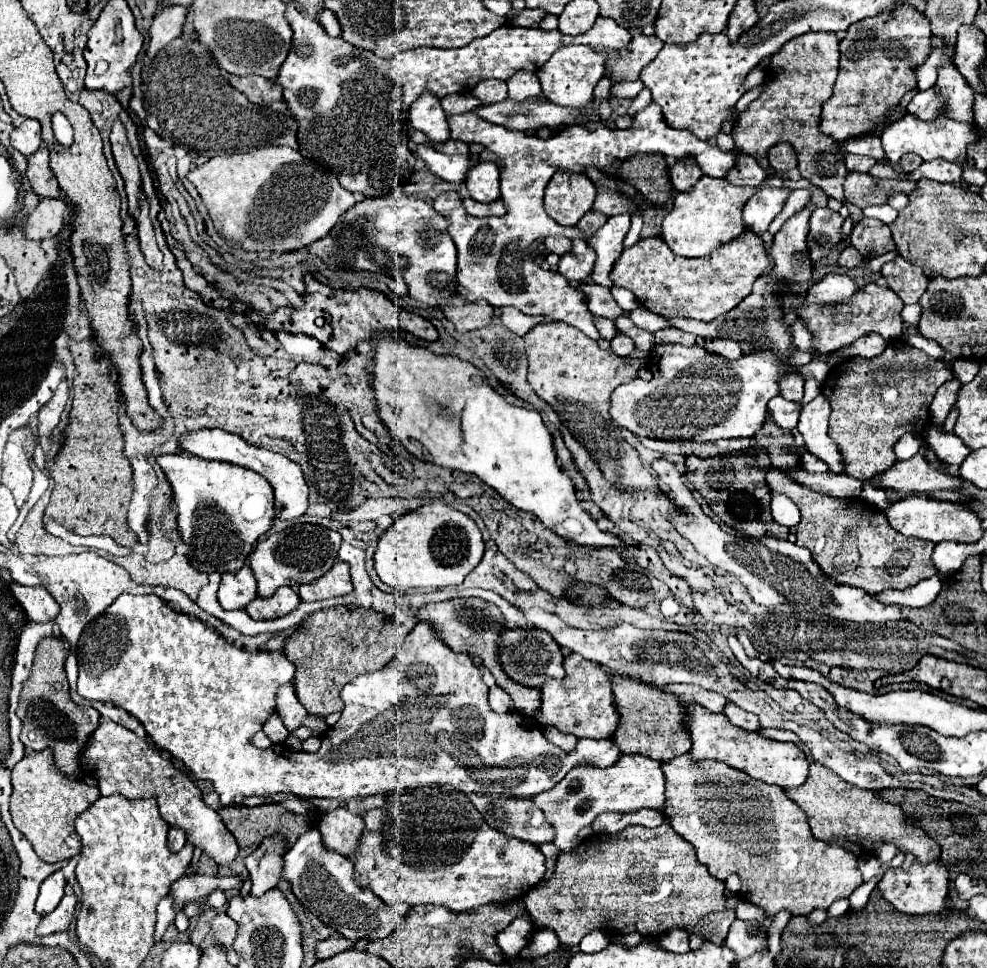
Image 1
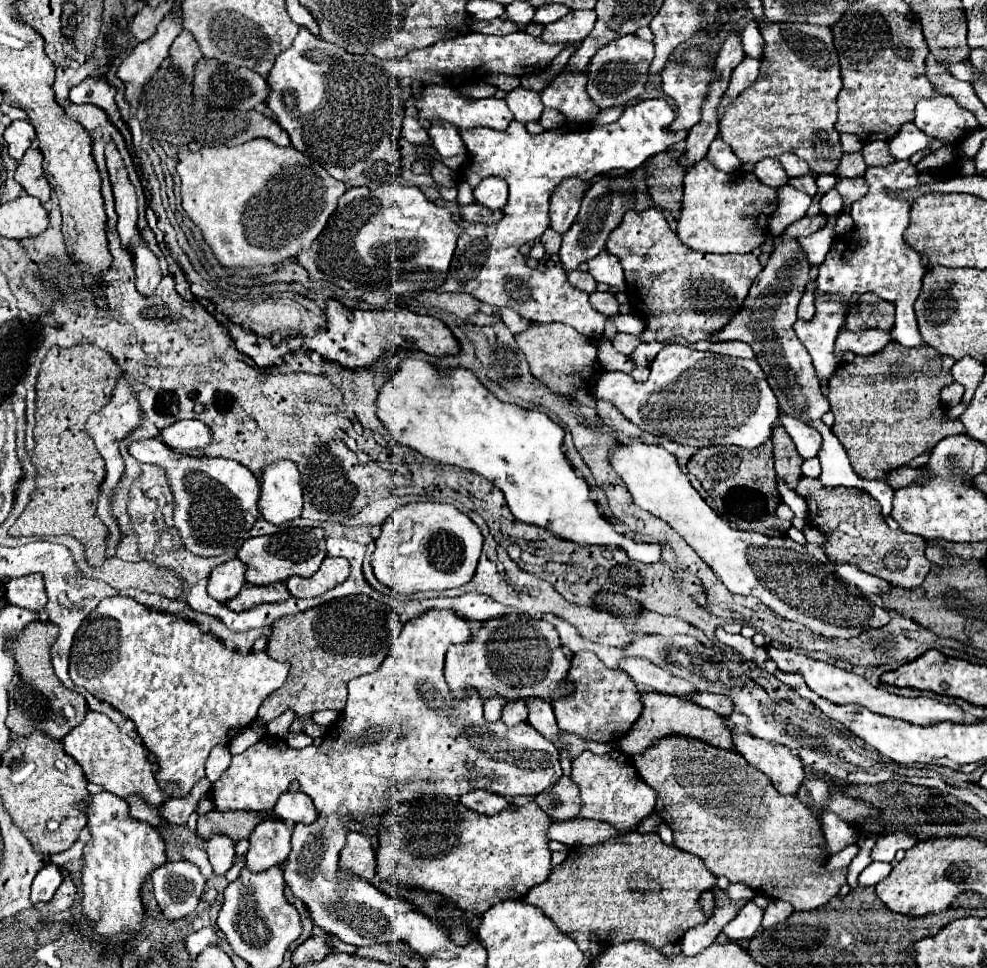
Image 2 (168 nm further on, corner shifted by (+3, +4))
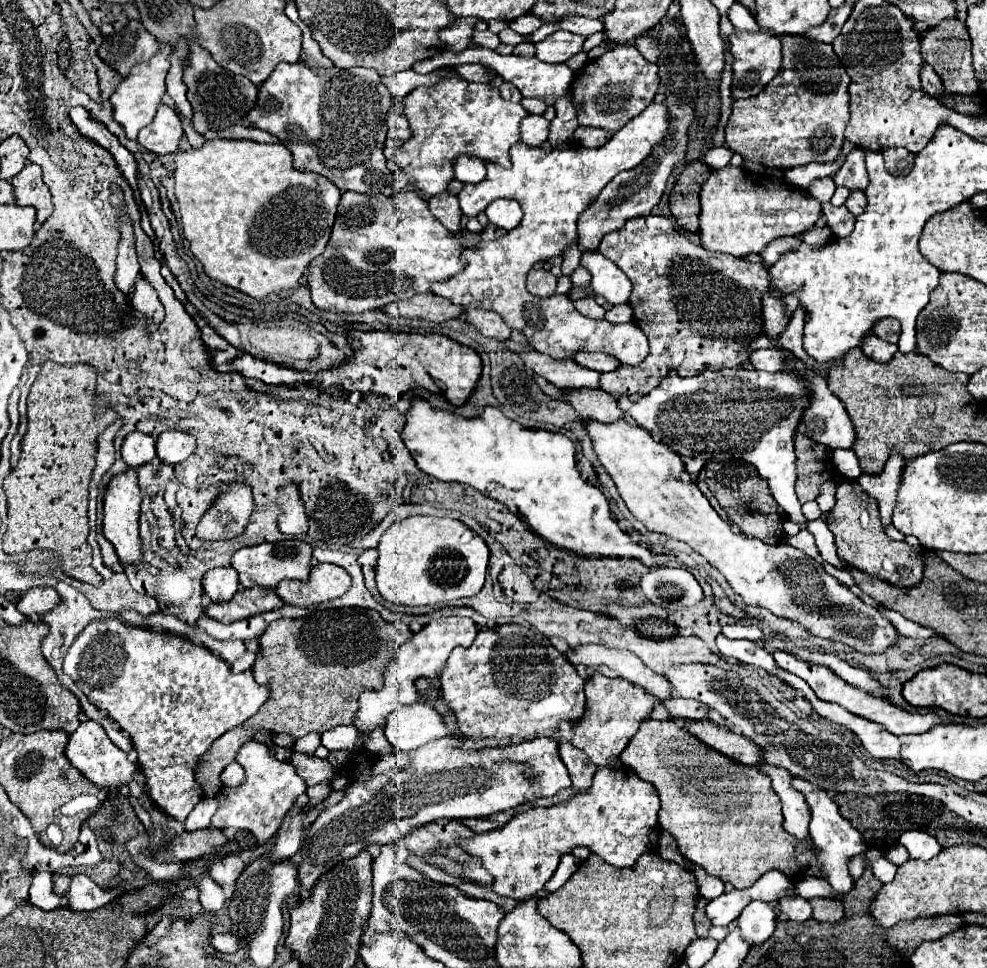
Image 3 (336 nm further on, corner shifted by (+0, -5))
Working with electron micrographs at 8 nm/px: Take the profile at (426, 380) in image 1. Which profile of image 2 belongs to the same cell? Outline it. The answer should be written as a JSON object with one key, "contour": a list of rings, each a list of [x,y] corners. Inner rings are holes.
{"contour":[[[409,357],[401,359],[399,367],[393,371],[393,377],[379,389],[377,417],[383,421],[383,425],[389,429],[391,437],[397,443],[419,451],[427,459],[457,465],[461,469],[483,475],[487,481],[491,481],[495,487],[503,491],[511,513],[519,521],[545,527],[557,537],[573,541],[577,545],[607,547],[611,545],[625,549],[631,559],[643,563],[659,561],[661,545],[657,543],[635,545],[633,541],[627,541],[623,535],[619,535],[613,529],[613,525],[599,515],[595,503],[589,499],[589,485],[585,483],[583,477],[577,477],[573,467],[565,461],[565,455],[561,451],[565,431],[541,411],[523,409],[519,405],[499,401],[487,387],[479,383],[471,369],[465,367],[439,369],[427,361],[417,361]]]}

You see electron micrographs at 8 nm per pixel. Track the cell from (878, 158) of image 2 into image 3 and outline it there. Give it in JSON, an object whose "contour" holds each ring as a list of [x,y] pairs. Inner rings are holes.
{"contour":[[[888,148],[882,154],[884,154],[886,170],[894,176],[906,176],[914,168],[916,154],[908,152],[906,148]]]}

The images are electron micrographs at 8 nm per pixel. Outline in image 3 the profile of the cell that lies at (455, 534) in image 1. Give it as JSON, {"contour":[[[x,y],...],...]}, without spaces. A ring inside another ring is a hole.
{"contour":[[[410,516],[394,522],[378,544],[376,584],[384,600],[404,606],[446,604],[476,596],[484,586],[488,546],[464,522],[436,516]]]}

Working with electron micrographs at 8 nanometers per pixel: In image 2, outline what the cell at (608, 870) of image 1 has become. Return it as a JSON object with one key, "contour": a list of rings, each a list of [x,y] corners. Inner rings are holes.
{"contour":[[[631,831],[627,835],[619,835],[607,839],[605,843],[595,843],[591,847],[571,847],[567,859],[553,867],[547,881],[535,885],[527,895],[525,903],[539,907],[545,917],[555,921],[555,927],[571,937],[581,951],[589,949],[589,935],[599,935],[603,945],[619,943],[625,939],[641,939],[657,949],[667,943],[679,943],[685,931],[703,925],[707,921],[699,897],[703,891],[713,889],[717,879],[709,873],[703,861],[691,853],[677,849],[675,845],[667,845],[659,839],[657,833],[639,833]]]}

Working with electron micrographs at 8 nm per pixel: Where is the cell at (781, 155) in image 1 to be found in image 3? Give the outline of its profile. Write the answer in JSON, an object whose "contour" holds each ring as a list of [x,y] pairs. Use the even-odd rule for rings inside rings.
{"contour":[[[820,178],[818,182],[812,182],[808,186],[810,194],[818,200],[818,202],[830,202],[836,186],[834,186],[834,180],[832,178]]]}

